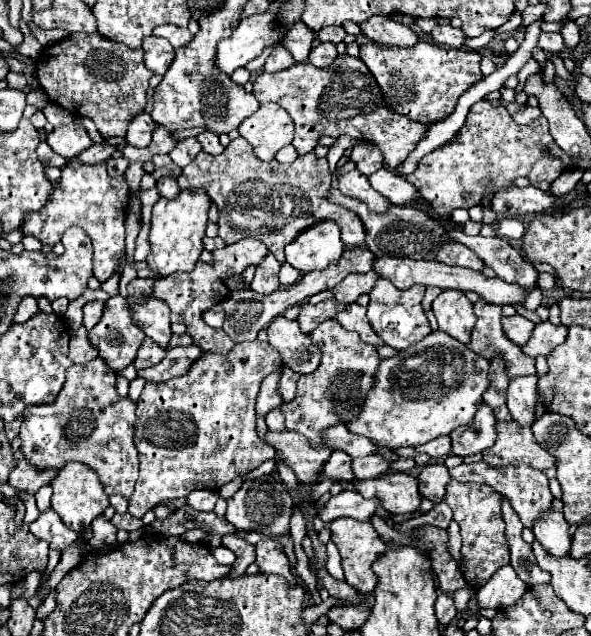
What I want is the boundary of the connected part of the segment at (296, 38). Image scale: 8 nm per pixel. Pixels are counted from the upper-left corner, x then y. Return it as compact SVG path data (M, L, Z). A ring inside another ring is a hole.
M298 21L284 37L282 45L292 53L294 63L304 63L308 59L308 53L312 49L312 41L314 41L314 33L302 23Z

